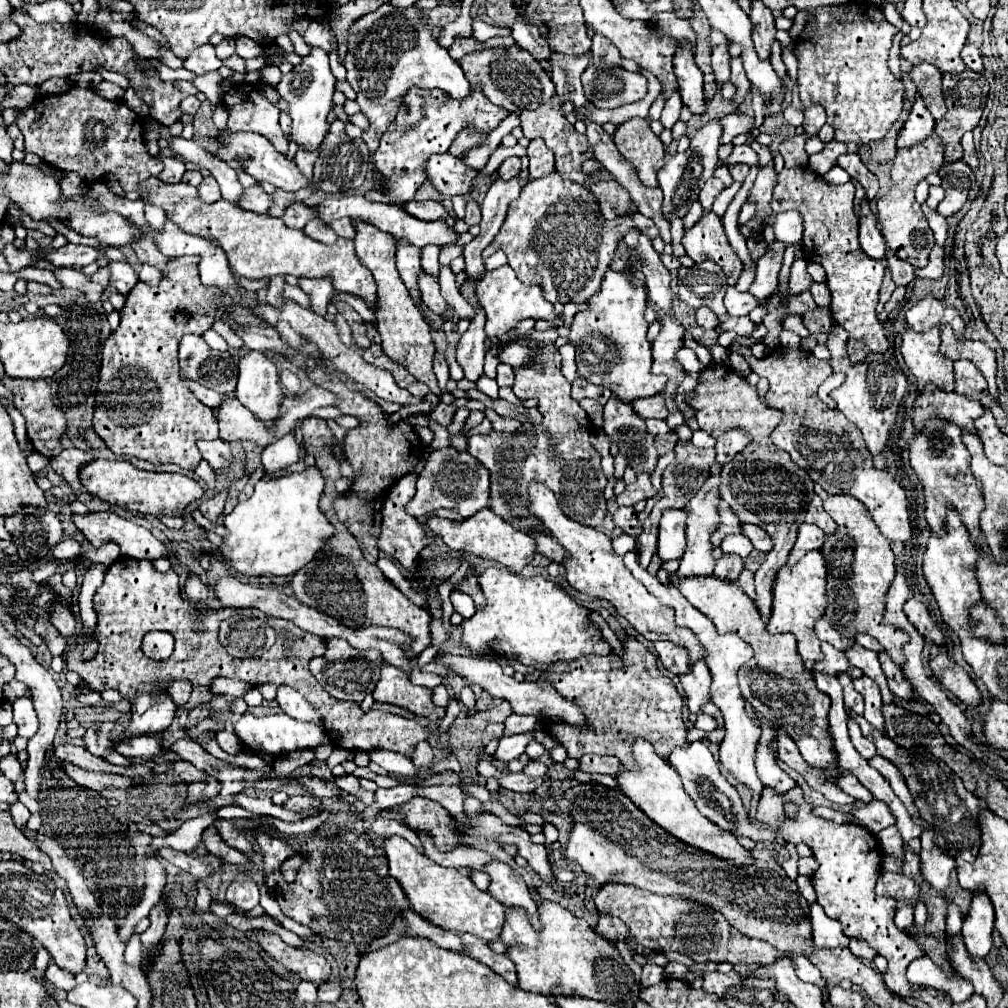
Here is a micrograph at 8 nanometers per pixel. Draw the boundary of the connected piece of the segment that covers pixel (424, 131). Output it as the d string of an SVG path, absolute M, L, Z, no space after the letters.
M411 88L397 112L393 126L381 136L381 144L373 156L377 170L387 178L387 198L391 204L403 204L413 200L417 188L425 182L425 160L431 154L443 154L449 150L457 134L465 128L477 132L489 132L497 128L509 116L507 110L495 106L479 88L463 100L447 96L443 90L421 90Z

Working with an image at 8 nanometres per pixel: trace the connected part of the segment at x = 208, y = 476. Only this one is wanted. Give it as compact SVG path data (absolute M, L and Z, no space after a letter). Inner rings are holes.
M201 460L193 472L195 472L195 476L197 476L199 480L205 482L207 488L213 488L213 486L215 486L215 472L213 472L213 468L209 466L209 462L203 462L203 460Z

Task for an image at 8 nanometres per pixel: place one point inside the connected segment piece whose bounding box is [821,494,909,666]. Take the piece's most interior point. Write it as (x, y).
(860, 564)

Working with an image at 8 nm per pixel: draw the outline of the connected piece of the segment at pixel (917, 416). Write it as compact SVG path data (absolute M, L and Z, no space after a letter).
M925 386L923 392L917 394L913 406L913 424L921 430L923 422L931 416L939 416L945 420L955 422L957 426L975 432L973 420L983 414L983 406L973 400L965 398L965 394L937 390L937 386Z

